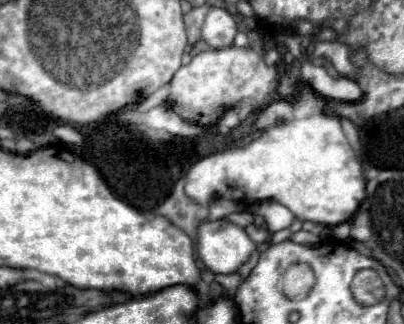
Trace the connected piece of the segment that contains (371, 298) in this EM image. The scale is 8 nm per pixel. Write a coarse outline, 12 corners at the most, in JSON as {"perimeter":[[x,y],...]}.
{"perimeter":[[375,272],[355,276],[353,298],[363,306],[385,298],[385,286]]}

